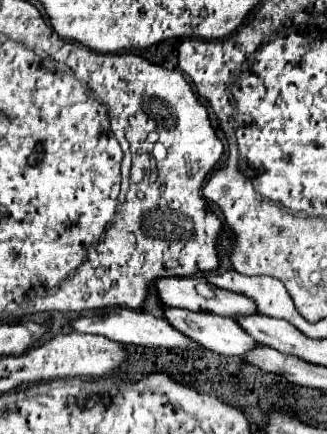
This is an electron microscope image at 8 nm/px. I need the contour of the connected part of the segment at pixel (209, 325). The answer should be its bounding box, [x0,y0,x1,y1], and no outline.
[163,307,261,357]

